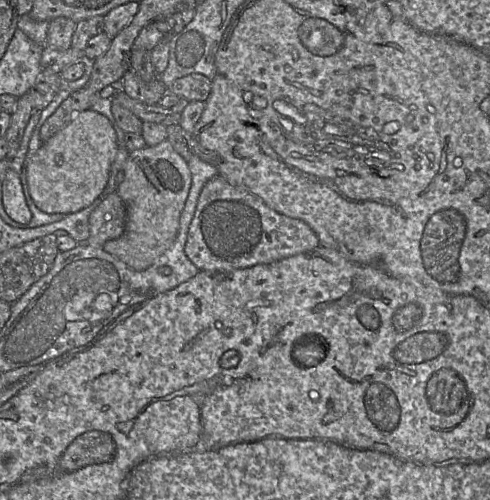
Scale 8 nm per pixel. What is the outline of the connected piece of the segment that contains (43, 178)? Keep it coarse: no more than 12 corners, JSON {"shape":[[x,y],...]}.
{"shape":[[84,110],[26,166],[45,213],[74,213],[106,187],[109,119]]}

